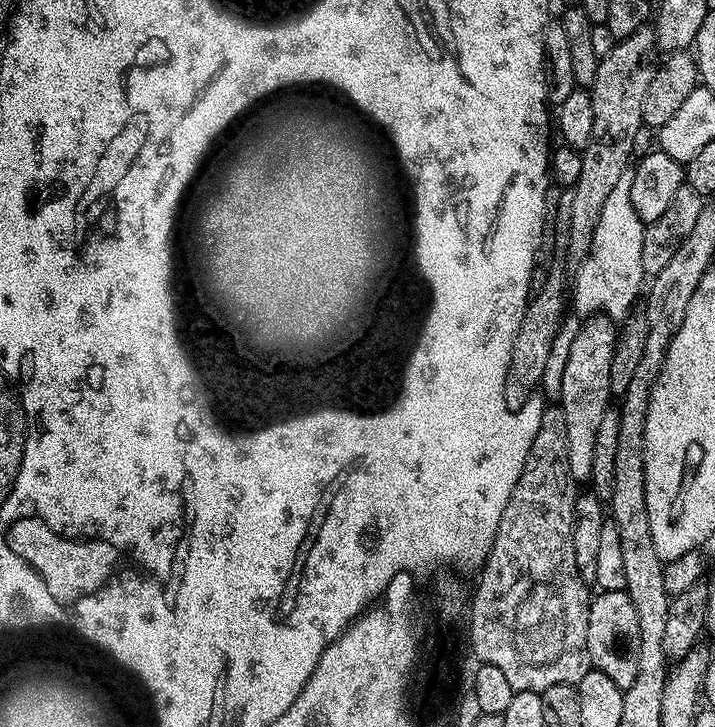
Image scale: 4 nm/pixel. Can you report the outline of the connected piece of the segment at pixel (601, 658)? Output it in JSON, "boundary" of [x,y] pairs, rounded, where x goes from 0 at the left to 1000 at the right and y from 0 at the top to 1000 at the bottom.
{"boundary":[[[835,813],[822,834],[822,860],[820,861],[820,889],[827,917],[848,927],[859,937],[859,944],[878,946],[892,924],[892,845],[887,845],[887,828],[881,828],[877,814]]]}

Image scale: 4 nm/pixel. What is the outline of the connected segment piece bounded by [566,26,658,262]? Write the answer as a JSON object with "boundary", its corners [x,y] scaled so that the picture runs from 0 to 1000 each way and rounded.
{"boundary":[[[902,36],[887,41],[881,52],[864,55],[853,74],[839,78],[836,102],[831,102],[825,122],[831,140],[831,184],[825,184],[825,201],[814,206],[814,239],[808,239],[808,250],[797,264],[800,278],[792,323],[794,352],[801,360],[815,358],[825,344],[842,283],[848,279],[853,261],[859,261],[864,245],[870,245],[870,234],[881,230],[884,208],[890,204],[890,191],[901,171],[898,135],[919,95],[917,70],[917,40]]]}

